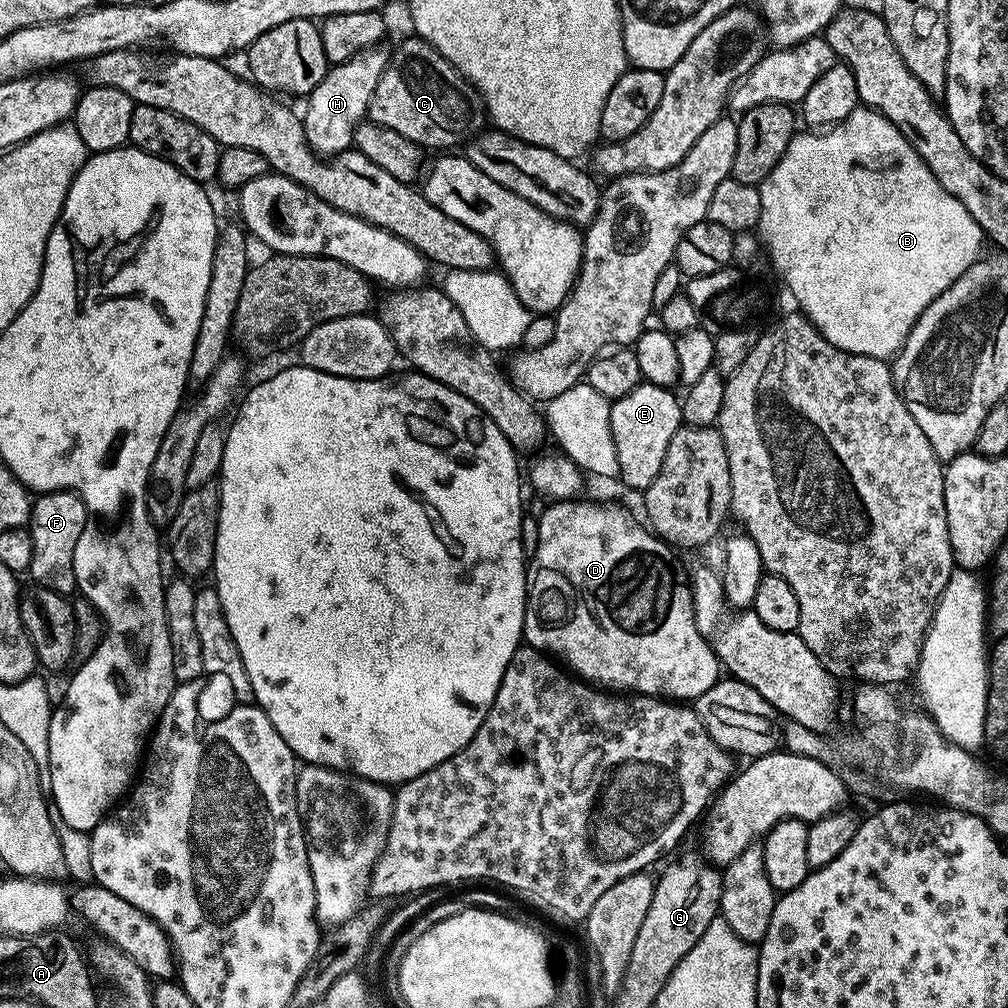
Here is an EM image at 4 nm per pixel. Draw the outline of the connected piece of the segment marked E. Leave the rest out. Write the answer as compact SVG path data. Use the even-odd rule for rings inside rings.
M641 382L630 394L611 401L610 430L618 454L618 480L628 488L643 490L658 478L670 438L682 427L682 404L672 388Z

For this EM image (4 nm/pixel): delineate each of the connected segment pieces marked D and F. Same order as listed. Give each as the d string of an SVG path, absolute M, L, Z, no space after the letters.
M584 498L549 503L544 511L539 513L537 524L538 548L526 568L528 599L524 606L522 640L527 647L551 654L561 665L571 669L579 679L601 690L627 690L632 694L667 698L672 702L695 702L702 694L706 694L706 690L710 690L710 686L714 686L716 681L721 679L720 659L717 658L711 643L698 630L692 605L692 589L686 583L686 568L684 572L679 558L675 556L677 553L673 545L661 540L643 523L636 524L635 518L626 509L619 508L616 504L587 504Z
M46 492L37 495L32 507L30 531L34 538L34 558L27 570L39 587L57 592L65 598L77 591L74 578L74 550L78 550L78 538L82 530L89 527L90 513L76 492Z

